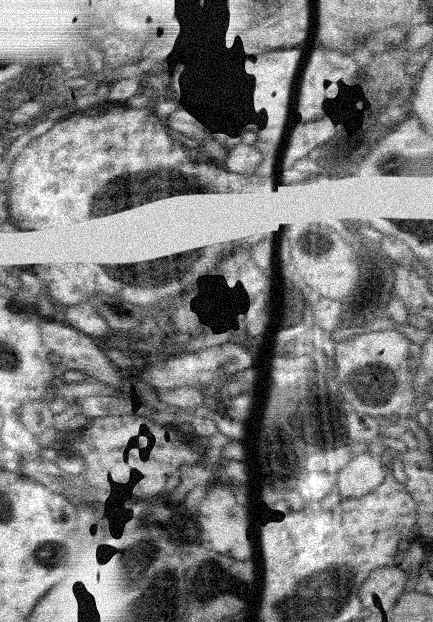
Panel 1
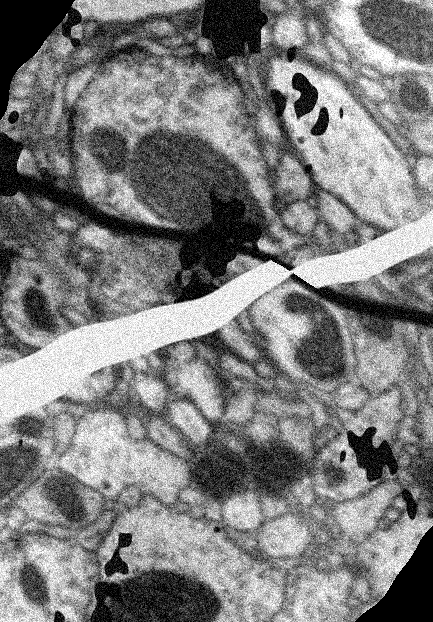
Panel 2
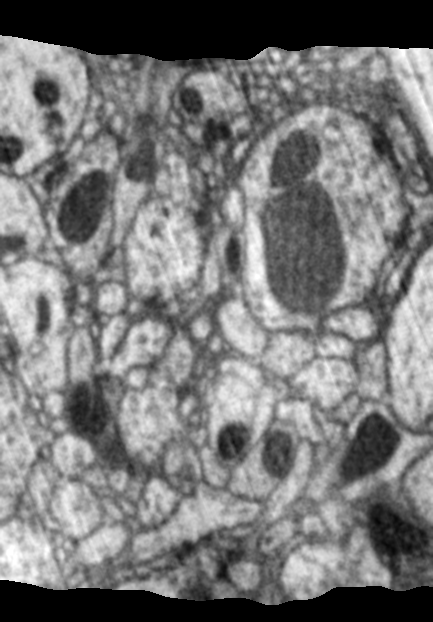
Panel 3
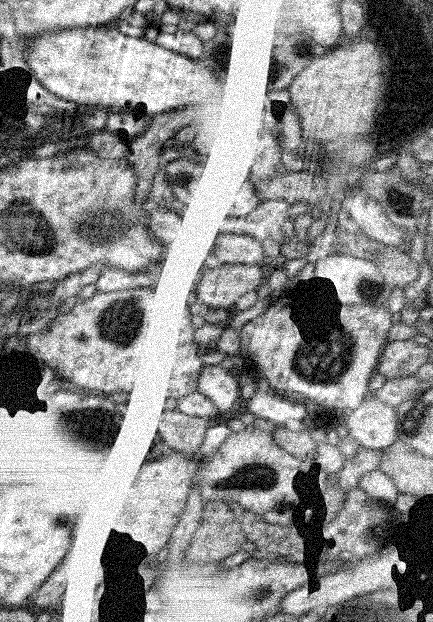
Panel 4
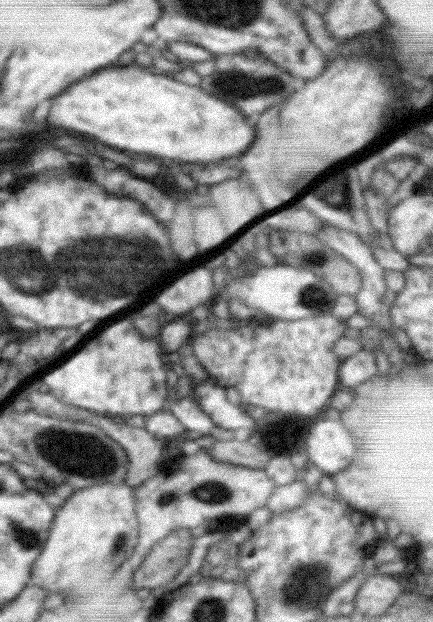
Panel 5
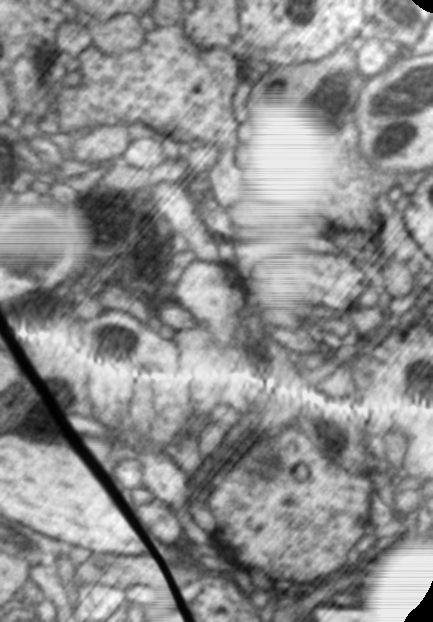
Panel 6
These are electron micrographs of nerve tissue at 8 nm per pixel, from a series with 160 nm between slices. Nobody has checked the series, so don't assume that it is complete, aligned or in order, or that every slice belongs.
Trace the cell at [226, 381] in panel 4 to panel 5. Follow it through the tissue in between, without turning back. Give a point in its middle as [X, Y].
[187, 411]

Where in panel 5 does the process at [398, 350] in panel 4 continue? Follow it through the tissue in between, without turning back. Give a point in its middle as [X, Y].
[361, 366]

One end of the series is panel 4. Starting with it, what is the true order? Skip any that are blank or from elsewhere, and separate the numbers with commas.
4, 5, 3, 2, 1, 6

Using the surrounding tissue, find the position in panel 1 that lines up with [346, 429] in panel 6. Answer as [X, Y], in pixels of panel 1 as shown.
[74, 296]

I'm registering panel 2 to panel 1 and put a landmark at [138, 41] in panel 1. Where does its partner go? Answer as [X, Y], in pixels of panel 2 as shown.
[283, 30]

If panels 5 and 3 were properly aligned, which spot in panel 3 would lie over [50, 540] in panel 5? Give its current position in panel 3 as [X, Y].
[3, 178]

